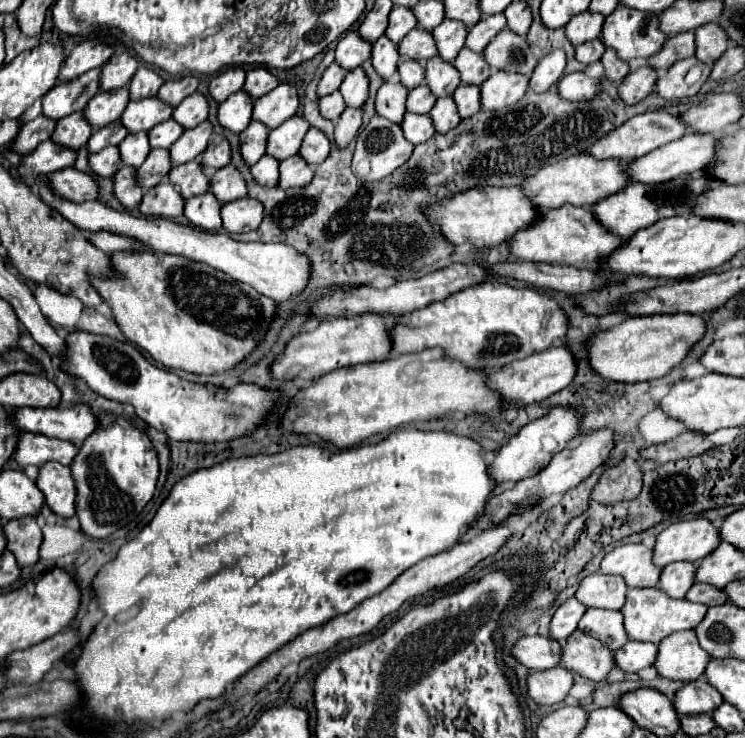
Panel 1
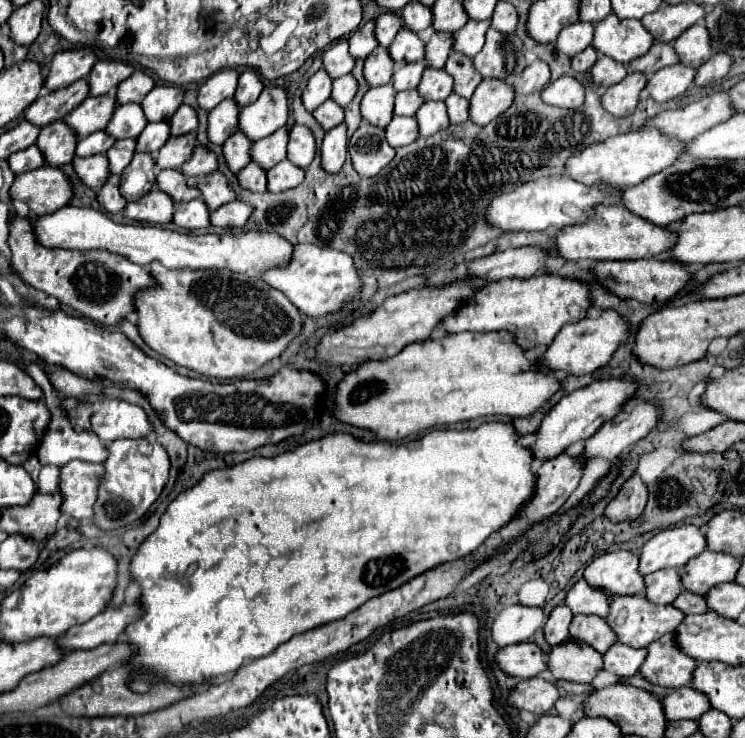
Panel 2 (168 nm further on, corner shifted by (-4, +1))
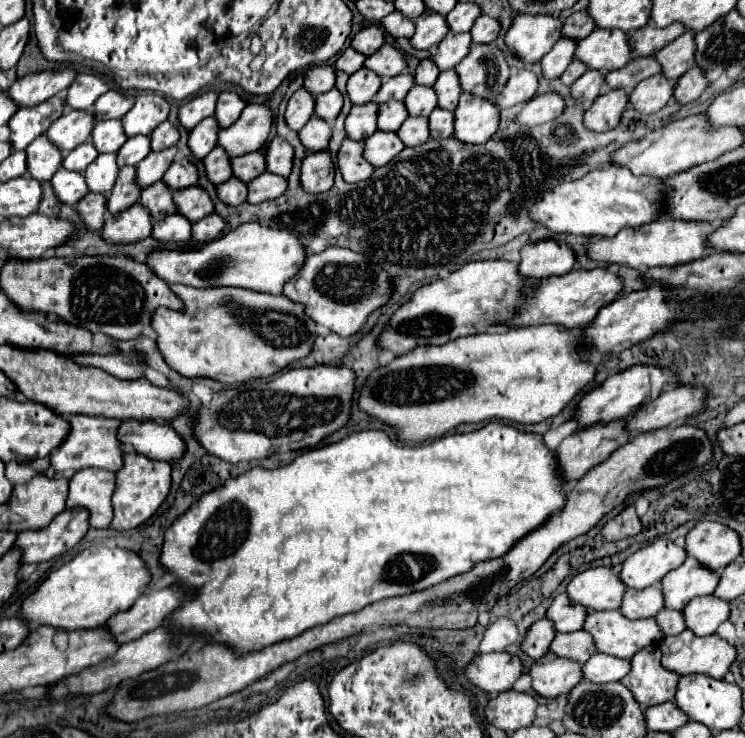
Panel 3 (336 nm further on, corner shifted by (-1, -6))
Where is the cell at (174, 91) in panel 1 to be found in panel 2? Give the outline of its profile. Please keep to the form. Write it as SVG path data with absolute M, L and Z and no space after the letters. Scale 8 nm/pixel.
M157 85L141 101L147 121L169 121L183 103L183 89L177 85Z

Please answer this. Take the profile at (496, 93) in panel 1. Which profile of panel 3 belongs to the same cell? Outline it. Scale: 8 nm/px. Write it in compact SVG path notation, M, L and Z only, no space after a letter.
M474 94L460 96L454 118L454 136L468 144L482 144L490 140L500 126L500 110L496 104Z

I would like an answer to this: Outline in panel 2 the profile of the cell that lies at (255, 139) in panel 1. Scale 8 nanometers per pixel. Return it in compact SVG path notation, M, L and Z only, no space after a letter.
M235 133L223 143L223 157L233 173L239 173L247 163L251 163L249 147L251 147L251 141L245 139L243 133Z

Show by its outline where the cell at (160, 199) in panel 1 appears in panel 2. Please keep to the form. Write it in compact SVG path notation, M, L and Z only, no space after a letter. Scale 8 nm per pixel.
M153 187L149 193L145 193L145 197L129 201L123 209L123 217L141 223L167 225L173 217L173 201L169 199L167 193L159 193L159 189Z

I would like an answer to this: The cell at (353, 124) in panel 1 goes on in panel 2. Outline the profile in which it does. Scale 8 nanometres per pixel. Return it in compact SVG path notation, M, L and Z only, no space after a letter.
M345 123L327 131L321 143L321 165L327 173L339 173L347 157L347 137Z

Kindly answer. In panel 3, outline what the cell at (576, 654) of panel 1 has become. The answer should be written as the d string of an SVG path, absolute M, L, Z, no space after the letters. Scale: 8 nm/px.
M548 652L530 668L532 688L546 698L570 694L570 690L584 678L582 666L574 660Z

